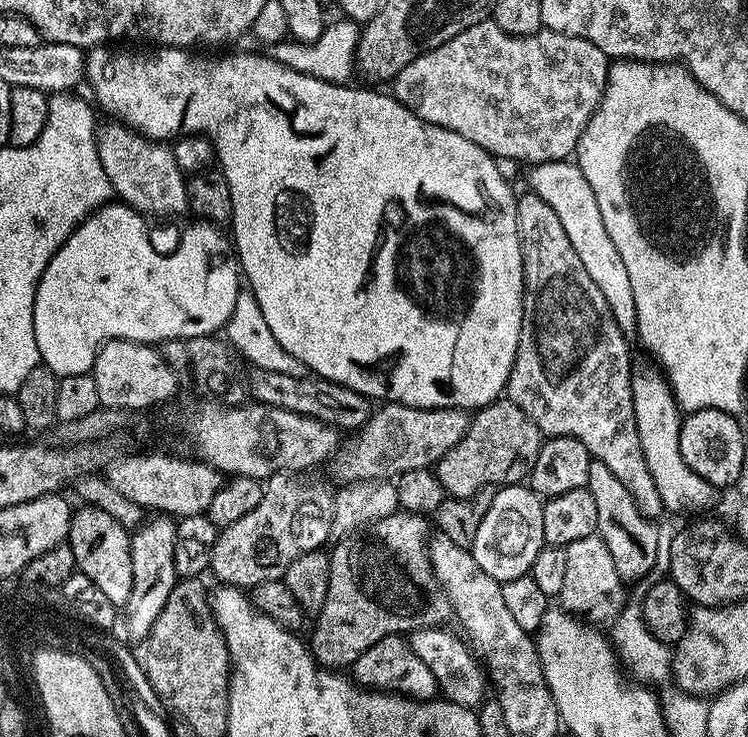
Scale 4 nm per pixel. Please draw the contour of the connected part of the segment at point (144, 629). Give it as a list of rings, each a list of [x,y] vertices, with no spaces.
[[[158,514],[139,525],[131,533],[128,545],[130,546],[130,566],[134,569],[134,586],[130,586],[130,598],[122,605],[122,624],[128,627],[128,632],[136,642],[144,640],[146,634],[158,622],[158,614],[166,606],[166,598],[170,598],[170,590],[174,590],[178,579],[176,567],[174,566],[174,542],[176,541],[177,523],[165,514]]]

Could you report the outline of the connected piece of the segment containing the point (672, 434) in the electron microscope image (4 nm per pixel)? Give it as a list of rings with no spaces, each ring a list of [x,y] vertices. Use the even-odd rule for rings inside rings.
[[[651,363],[648,364],[642,365],[641,368],[639,365],[632,374],[634,420],[638,426],[638,438],[642,442],[642,452],[646,458],[646,466],[650,470],[650,474],[654,474],[654,486],[658,486],[658,494],[669,513],[672,511],[708,514],[704,512],[710,511],[719,502],[720,496],[722,496],[721,489],[714,487],[706,478],[700,478],[698,474],[694,474],[694,470],[686,464],[686,458],[682,458],[682,450],[680,449],[680,422],[682,413],[680,405],[676,403],[676,395],[668,384],[667,376],[662,374],[659,367],[653,366]]]

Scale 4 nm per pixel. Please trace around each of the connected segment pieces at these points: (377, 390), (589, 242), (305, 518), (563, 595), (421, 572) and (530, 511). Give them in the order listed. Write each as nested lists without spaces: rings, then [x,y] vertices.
[[[101,46],[93,48],[87,53],[84,70],[86,73],[86,84],[92,87],[96,95],[95,103],[113,112],[115,119],[121,124],[141,132],[152,140],[168,142],[173,139],[172,128],[181,124],[183,131],[188,134],[203,134],[212,141],[212,147],[216,150],[216,160],[219,171],[224,173],[226,182],[230,182],[230,198],[232,199],[232,219],[230,221],[230,236],[234,241],[239,267],[242,269],[243,279],[247,287],[258,298],[258,306],[262,306],[262,318],[266,318],[266,326],[270,326],[274,338],[298,362],[302,362],[309,373],[315,374],[322,380],[333,380],[342,386],[350,386],[350,390],[358,390],[358,394],[371,398],[376,402],[402,403],[410,407],[420,408],[458,408],[465,410],[479,410],[505,395],[510,378],[510,370],[514,366],[514,358],[520,341],[520,331],[524,325],[524,247],[520,244],[520,231],[516,225],[516,202],[517,197],[512,196],[512,188],[508,185],[506,177],[500,173],[501,165],[489,152],[479,148],[470,138],[462,138],[462,134],[454,134],[454,130],[446,130],[442,126],[434,126],[418,114],[414,114],[406,106],[396,101],[395,96],[380,92],[371,92],[368,88],[347,88],[344,84],[331,84],[328,78],[319,76],[307,76],[304,72],[294,70],[285,64],[279,64],[272,59],[271,55],[259,56],[256,52],[240,52],[237,56],[220,56],[212,61],[208,56],[195,56],[195,51],[187,48],[165,48],[157,47],[156,52],[111,52],[111,47]]]
[[[571,159],[534,164],[527,172],[527,187],[535,196],[542,198],[542,202],[546,202],[558,214],[558,218],[562,218],[562,226],[570,237],[570,244],[574,246],[574,250],[578,250],[578,258],[581,259],[586,274],[590,274],[598,290],[602,290],[602,298],[606,298],[606,303],[610,305],[614,322],[618,322],[625,336],[635,337],[638,310],[634,306],[634,289],[630,286],[630,274],[626,274],[622,254],[618,254],[610,234],[606,234],[602,213],[598,211],[598,198],[594,198],[594,190],[590,182],[586,182],[586,174],[582,174],[579,164]]]
[[[279,472],[274,474],[264,484],[264,493],[262,494],[262,502],[258,502],[258,506],[254,506],[254,510],[250,510],[250,514],[245,514],[239,522],[234,522],[234,526],[226,526],[220,529],[220,537],[218,542],[214,544],[214,554],[212,555],[212,566],[210,569],[211,575],[216,575],[220,579],[219,583],[224,586],[231,586],[233,588],[242,588],[245,590],[253,590],[262,583],[274,582],[275,580],[283,581],[286,570],[290,570],[290,566],[300,555],[304,552],[315,552],[325,547],[324,543],[330,540],[332,536],[332,519],[334,518],[334,504],[336,497],[333,489],[328,489],[326,485],[320,480],[304,480],[308,478],[301,478],[296,474],[289,474],[286,472]]]
[[[599,535],[570,542],[566,548],[566,575],[558,600],[563,611],[579,616],[593,626],[608,626],[618,618],[626,603],[626,581],[618,574],[606,542]]]
[[[397,510],[386,518],[366,524],[358,532],[343,537],[336,549],[330,552],[330,586],[326,602],[315,617],[316,629],[312,632],[312,656],[321,668],[348,670],[374,642],[387,636],[417,632],[419,628],[439,628],[453,619],[452,603],[440,584],[428,557],[430,543],[429,521],[413,512]]]
[[[523,483],[501,487],[478,526],[478,535],[474,537],[470,549],[474,562],[478,562],[478,566],[490,574],[490,578],[501,582],[529,575],[534,558],[538,558],[546,546],[542,534],[543,509],[541,497],[531,487]]]

